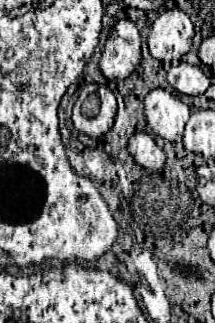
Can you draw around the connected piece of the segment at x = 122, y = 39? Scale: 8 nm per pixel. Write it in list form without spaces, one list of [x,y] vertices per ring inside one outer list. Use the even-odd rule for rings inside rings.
[[[120,19],[114,25],[114,39],[108,39],[102,49],[100,71],[108,79],[126,79],[140,65],[140,31],[130,19]]]

